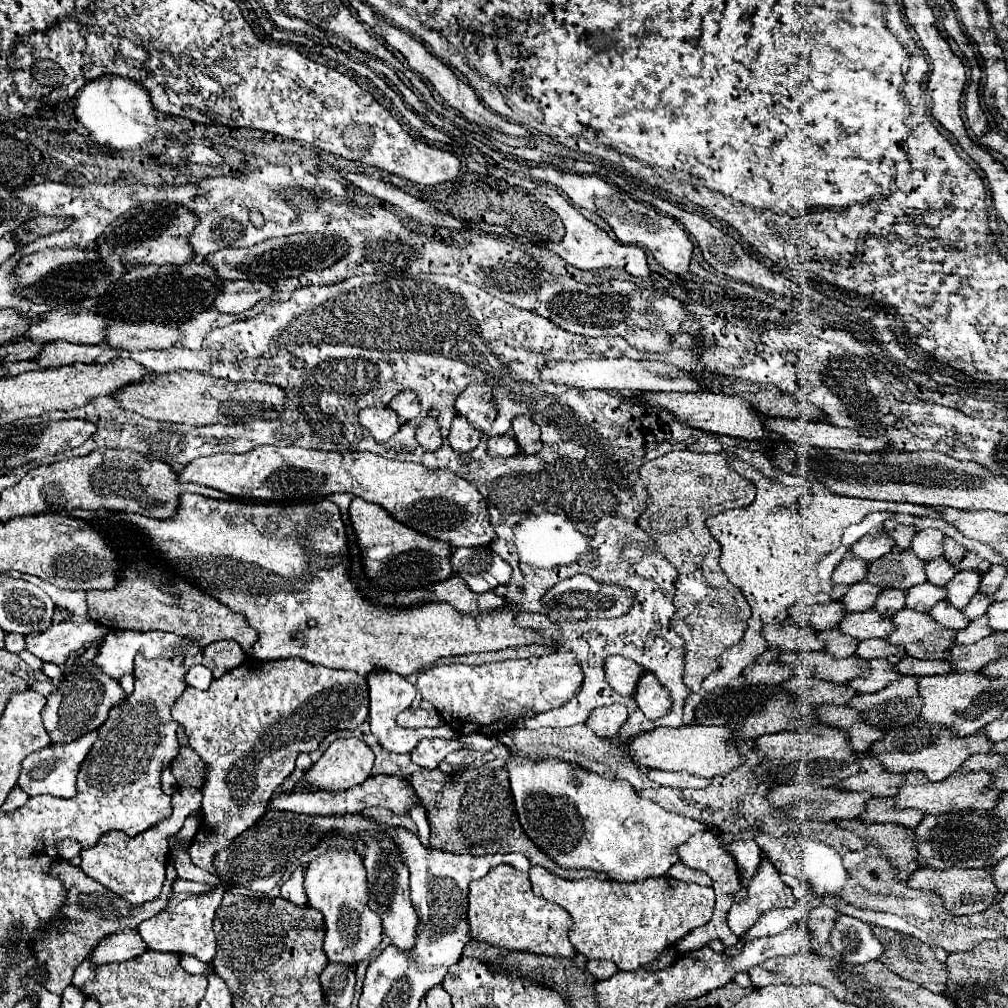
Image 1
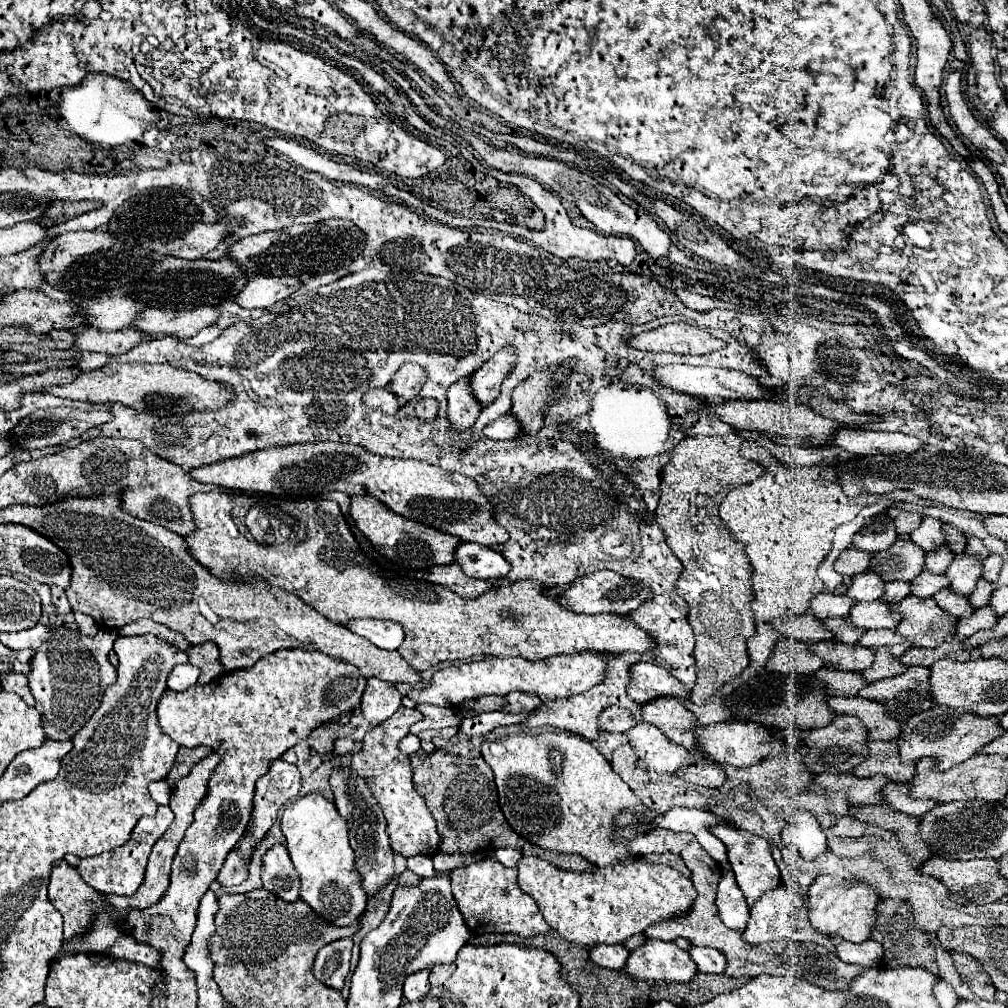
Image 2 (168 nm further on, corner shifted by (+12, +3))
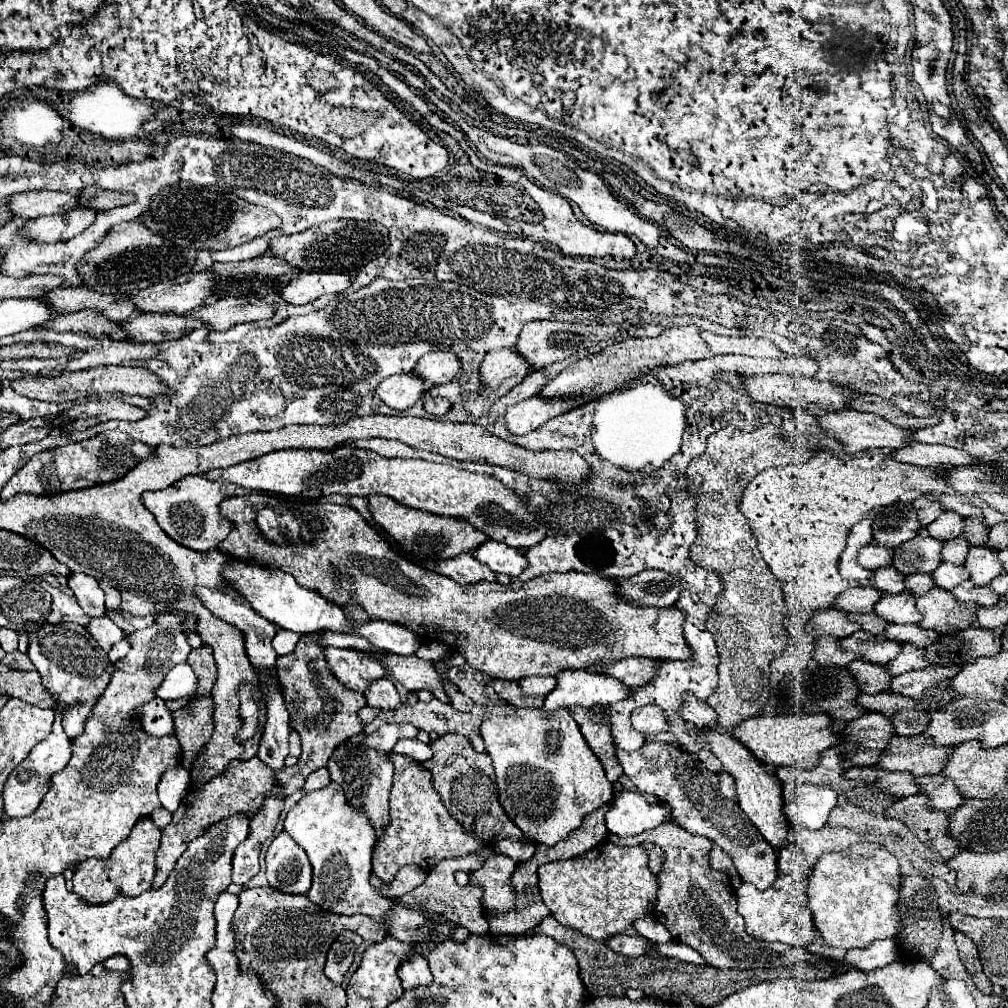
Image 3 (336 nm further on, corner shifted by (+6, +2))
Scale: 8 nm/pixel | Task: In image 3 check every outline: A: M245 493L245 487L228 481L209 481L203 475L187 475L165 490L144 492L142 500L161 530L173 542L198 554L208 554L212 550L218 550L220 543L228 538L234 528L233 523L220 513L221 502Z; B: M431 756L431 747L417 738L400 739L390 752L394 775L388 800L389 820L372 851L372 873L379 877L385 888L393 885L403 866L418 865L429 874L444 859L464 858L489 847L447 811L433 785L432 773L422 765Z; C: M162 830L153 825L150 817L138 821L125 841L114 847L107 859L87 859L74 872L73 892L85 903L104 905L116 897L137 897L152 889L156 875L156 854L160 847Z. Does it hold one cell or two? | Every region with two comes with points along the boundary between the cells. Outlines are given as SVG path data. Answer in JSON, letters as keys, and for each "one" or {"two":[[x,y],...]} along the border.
{"A":"one","B":{"two":[[392,752],[407,754],[421,764]]},"C":"one"}

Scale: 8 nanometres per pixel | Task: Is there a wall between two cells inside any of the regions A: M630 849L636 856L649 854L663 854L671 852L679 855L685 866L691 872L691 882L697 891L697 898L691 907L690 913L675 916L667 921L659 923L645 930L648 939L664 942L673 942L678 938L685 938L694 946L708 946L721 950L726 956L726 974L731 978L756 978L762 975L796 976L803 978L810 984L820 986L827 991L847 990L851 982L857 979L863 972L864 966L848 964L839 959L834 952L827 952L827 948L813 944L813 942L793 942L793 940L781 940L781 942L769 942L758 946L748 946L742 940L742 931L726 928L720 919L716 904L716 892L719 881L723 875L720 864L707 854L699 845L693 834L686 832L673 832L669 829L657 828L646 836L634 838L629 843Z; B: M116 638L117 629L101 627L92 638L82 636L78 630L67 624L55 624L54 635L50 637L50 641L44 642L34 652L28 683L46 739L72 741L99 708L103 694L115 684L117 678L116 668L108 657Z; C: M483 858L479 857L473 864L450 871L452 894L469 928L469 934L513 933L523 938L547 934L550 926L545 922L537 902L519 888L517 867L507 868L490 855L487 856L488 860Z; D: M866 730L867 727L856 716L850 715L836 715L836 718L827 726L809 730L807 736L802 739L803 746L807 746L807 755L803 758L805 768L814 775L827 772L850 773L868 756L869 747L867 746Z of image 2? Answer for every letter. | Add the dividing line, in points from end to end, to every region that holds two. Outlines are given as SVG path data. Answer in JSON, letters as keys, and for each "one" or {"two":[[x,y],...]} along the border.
{"A":"one","B":"one","C":"one","D":"one"}

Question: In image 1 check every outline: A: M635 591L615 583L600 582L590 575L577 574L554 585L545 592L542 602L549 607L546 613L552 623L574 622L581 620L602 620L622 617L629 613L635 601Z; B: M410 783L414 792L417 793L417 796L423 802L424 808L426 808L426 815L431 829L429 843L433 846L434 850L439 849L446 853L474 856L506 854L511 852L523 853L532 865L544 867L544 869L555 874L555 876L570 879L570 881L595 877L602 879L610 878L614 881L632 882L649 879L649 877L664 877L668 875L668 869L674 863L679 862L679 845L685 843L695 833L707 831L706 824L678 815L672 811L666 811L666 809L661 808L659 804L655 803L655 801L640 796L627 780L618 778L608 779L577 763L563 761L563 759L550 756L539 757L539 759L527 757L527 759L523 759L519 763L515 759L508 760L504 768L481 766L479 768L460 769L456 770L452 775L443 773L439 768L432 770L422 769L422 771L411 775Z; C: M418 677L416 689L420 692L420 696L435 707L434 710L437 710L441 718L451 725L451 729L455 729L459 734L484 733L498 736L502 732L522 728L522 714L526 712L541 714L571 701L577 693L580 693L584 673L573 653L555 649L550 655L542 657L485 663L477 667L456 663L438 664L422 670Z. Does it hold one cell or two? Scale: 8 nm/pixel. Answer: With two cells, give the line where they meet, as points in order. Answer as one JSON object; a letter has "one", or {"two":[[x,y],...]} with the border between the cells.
{"A":"one","B":{"two":[[505,768],[518,823],[526,836],[560,866],[591,868],[604,872],[608,877]]},"C":"one"}

